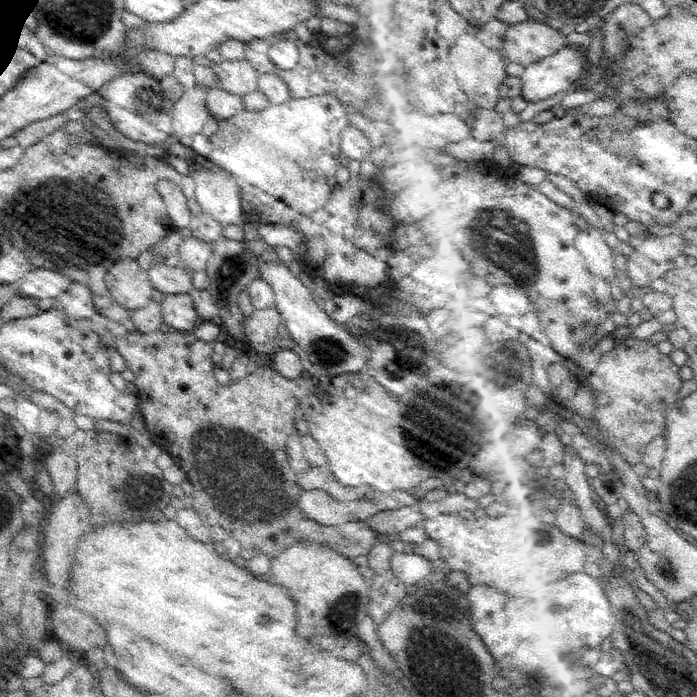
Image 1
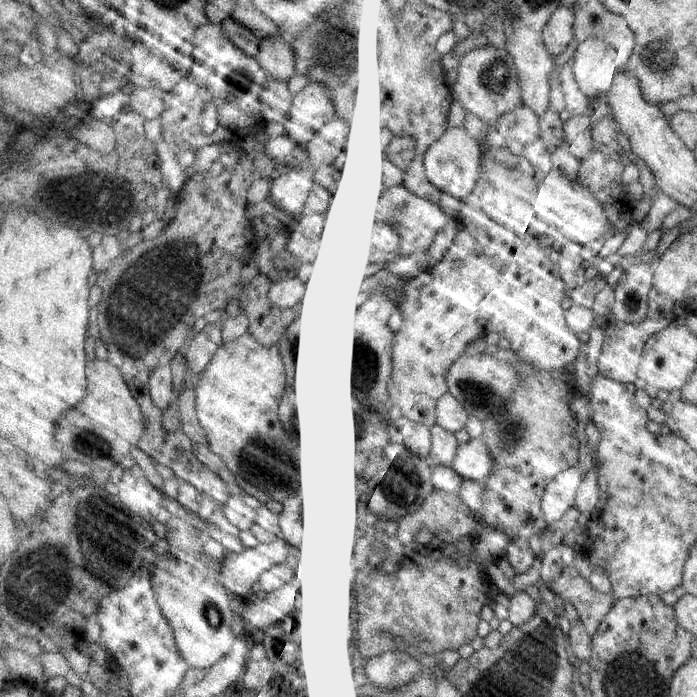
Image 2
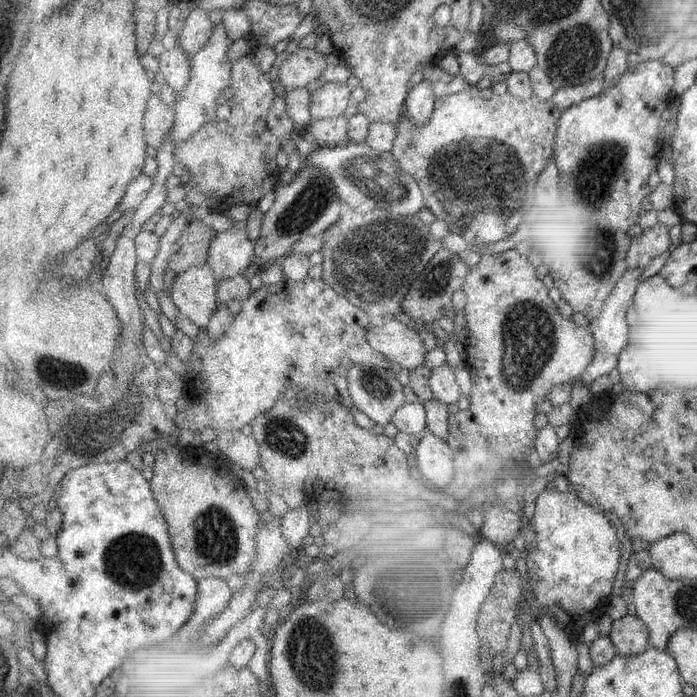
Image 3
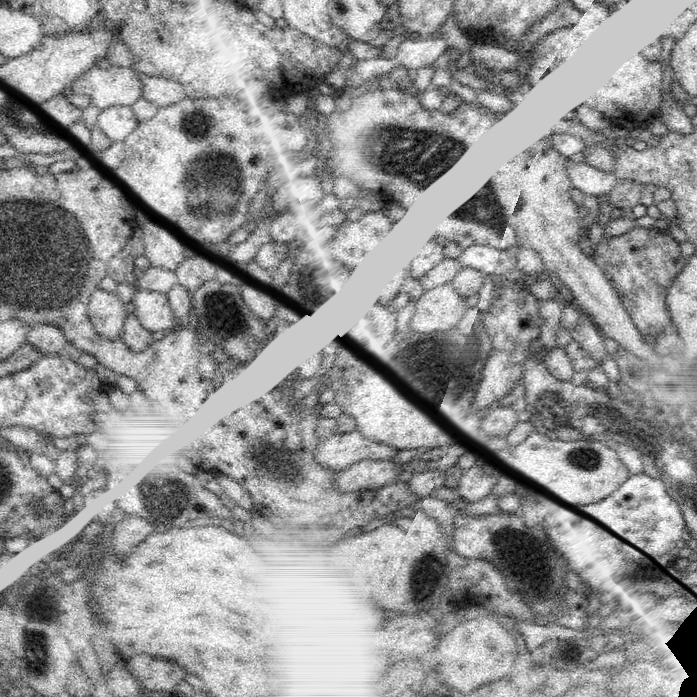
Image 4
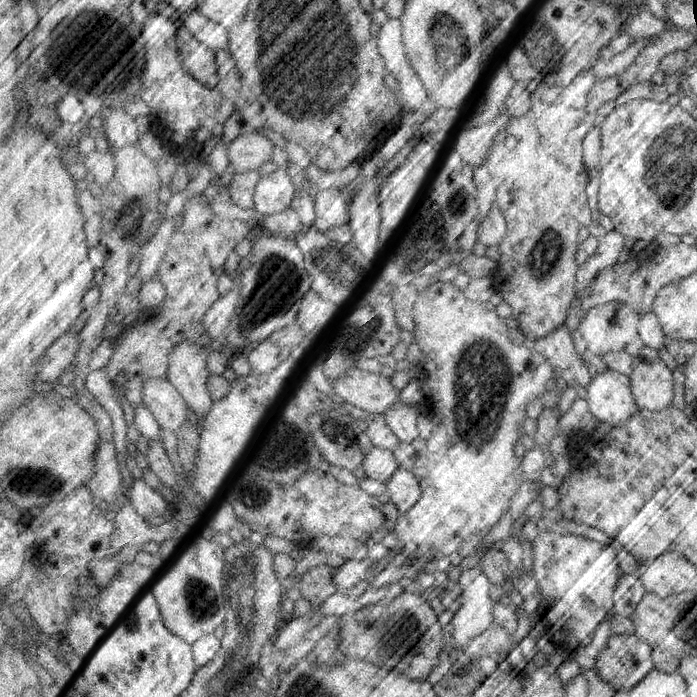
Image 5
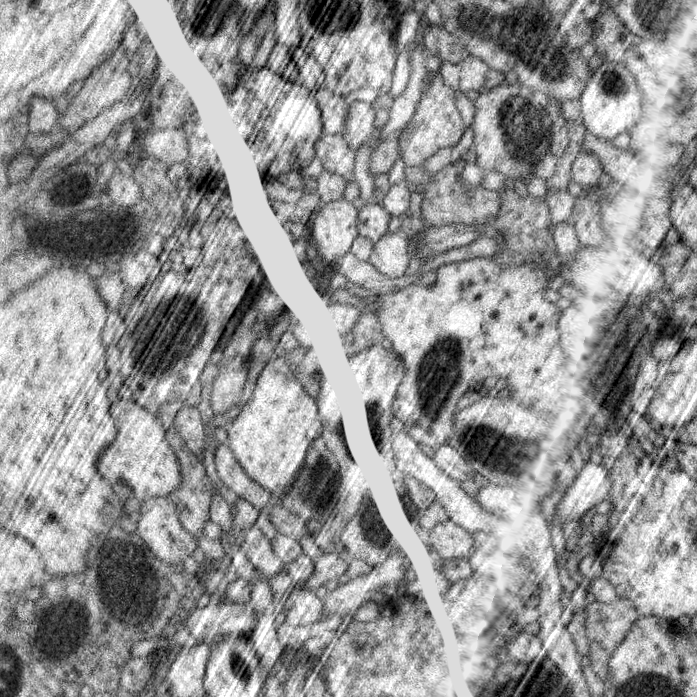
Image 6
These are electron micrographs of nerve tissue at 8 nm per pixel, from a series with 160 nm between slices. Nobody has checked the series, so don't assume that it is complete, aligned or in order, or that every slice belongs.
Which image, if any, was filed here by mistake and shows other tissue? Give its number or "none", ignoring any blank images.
none

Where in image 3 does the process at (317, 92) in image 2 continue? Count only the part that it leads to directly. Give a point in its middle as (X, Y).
(304, 66)

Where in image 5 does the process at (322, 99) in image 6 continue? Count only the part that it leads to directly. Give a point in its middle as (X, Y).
(215, 36)

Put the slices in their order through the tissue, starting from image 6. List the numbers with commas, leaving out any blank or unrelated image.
6, 2, 1, 4, 5, 3

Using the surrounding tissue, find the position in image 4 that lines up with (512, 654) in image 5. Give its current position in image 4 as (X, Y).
(679, 161)

